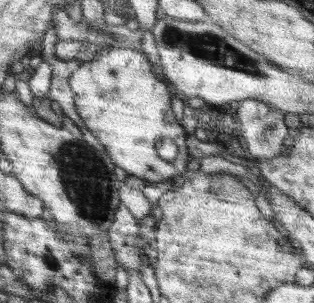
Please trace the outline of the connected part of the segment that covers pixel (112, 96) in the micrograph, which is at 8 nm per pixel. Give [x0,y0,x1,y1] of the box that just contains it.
[69,47,191,186]

